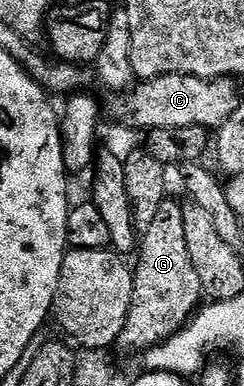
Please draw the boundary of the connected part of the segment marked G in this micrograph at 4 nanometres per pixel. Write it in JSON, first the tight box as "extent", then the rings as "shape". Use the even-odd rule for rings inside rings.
{"extent":[118,198,204,353],"shape":[[[168,198],[161,202],[157,218],[142,233],[137,248],[139,265],[134,265],[135,285],[133,302],[125,330],[121,330],[118,347],[138,353],[148,346],[172,335],[188,318],[195,315],[204,299],[201,278],[197,278],[197,266],[189,258],[189,246],[185,246],[185,218],[183,204]]]}

